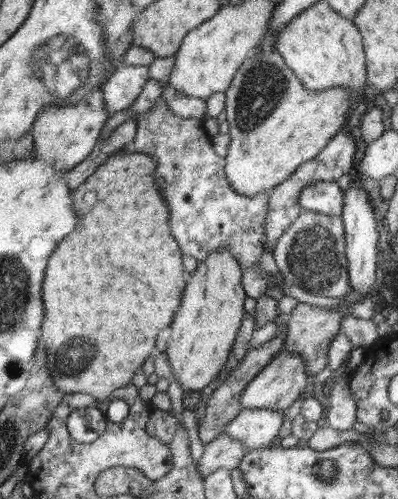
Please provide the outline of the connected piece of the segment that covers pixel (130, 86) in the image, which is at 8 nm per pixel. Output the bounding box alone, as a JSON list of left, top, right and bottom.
[102,66,150,117]

